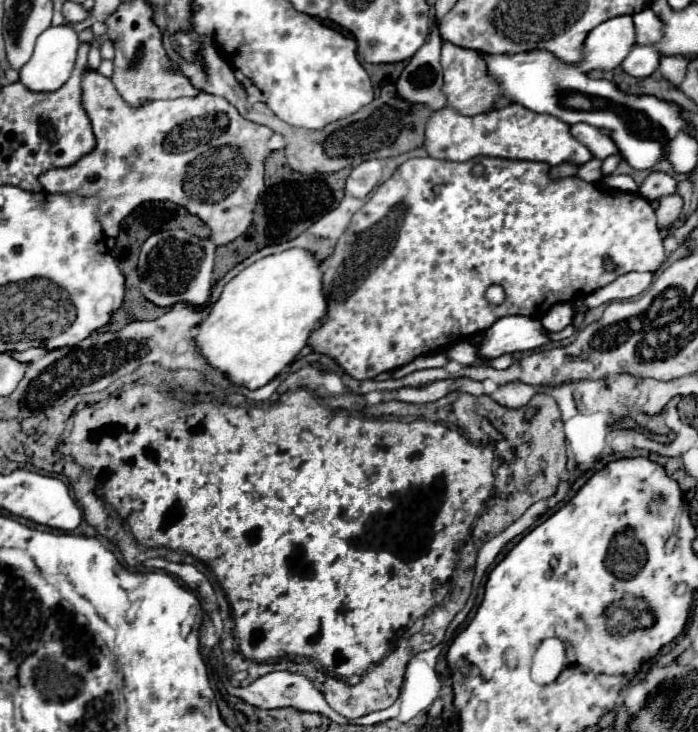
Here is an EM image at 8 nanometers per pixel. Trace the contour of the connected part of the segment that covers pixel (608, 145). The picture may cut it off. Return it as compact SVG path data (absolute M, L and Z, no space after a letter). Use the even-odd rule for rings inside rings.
M574 124L572 128L570 128L570 134L578 140L578 142L582 142L596 158L600 158L600 160L604 160L604 158L608 158L610 154L616 154L618 152L618 148L616 148L616 144L612 142L612 138L608 138L608 136L604 136L598 128L594 128L594 126L590 126L590 124Z

